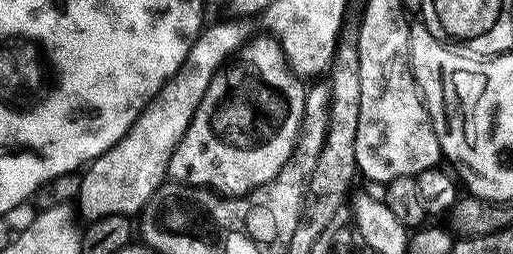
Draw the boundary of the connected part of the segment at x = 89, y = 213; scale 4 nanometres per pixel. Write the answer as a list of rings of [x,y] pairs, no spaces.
[[[229,21],[207,25],[203,29],[192,44],[184,64],[180,64],[178,71],[142,109],[132,128],[128,128],[117,144],[85,167],[76,199],[81,217],[83,214],[86,220],[93,220],[113,214],[137,215],[167,181],[172,152],[176,152],[184,132],[188,132],[188,124],[192,124],[212,76],[243,45],[244,37],[238,27],[241,25],[237,21]]]

